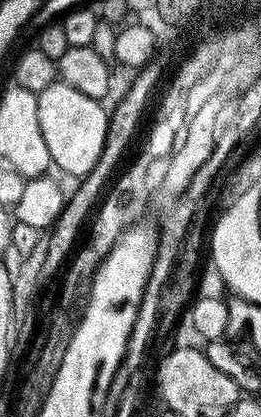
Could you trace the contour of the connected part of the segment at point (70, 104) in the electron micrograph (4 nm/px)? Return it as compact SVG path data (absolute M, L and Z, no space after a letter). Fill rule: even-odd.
M55 81L37 96L37 120L41 120L41 136L45 136L45 148L49 148L54 169L72 174L75 180L86 177L97 164L106 142L109 110L98 98L90 98L69 88L69 84Z

